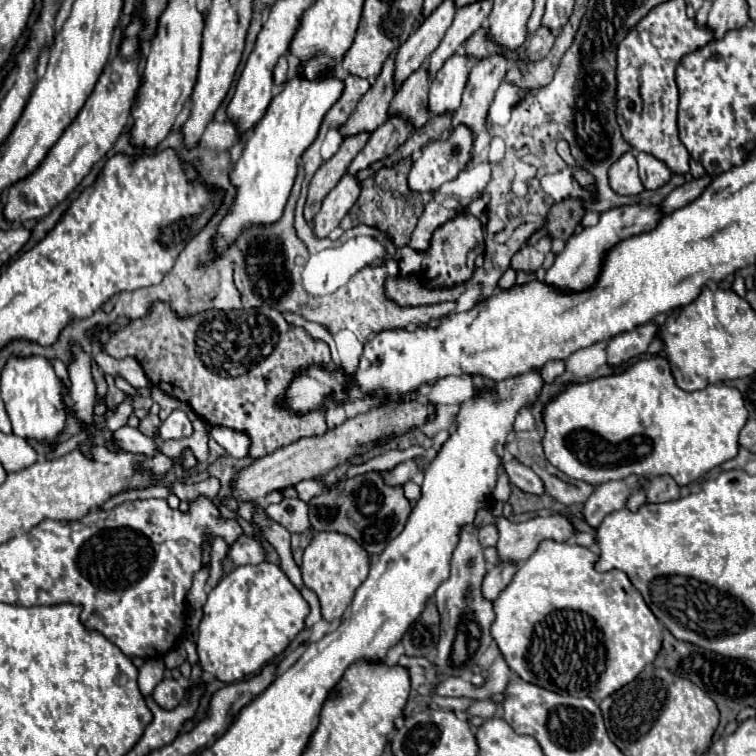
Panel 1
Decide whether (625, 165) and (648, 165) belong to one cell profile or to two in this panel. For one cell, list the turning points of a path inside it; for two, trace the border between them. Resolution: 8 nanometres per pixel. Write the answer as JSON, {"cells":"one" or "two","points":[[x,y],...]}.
{"cells":"two","points":[[635,152],[636,160],[638,163],[638,174],[641,178],[641,183],[643,183],[643,185],[645,186],[645,190]]}

